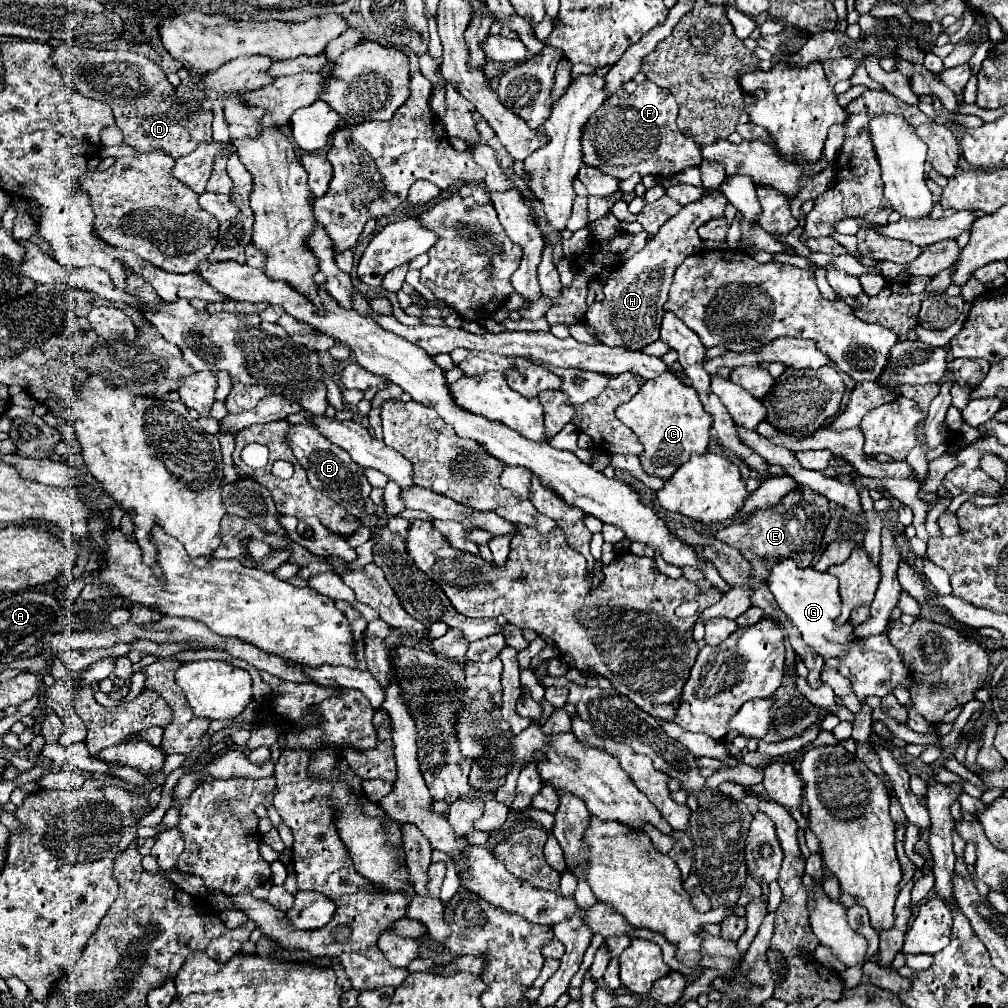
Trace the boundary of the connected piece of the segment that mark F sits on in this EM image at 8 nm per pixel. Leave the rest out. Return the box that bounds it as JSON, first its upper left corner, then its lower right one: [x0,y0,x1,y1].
[581,80,701,180]

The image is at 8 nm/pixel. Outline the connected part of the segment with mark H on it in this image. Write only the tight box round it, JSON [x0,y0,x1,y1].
[585,190,727,350]

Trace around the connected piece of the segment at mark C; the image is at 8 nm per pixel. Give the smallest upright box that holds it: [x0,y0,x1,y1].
[615,372,713,480]

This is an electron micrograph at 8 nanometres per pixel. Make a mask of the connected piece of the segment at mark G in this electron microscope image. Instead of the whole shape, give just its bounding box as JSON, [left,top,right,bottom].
[769,560,913,702]

